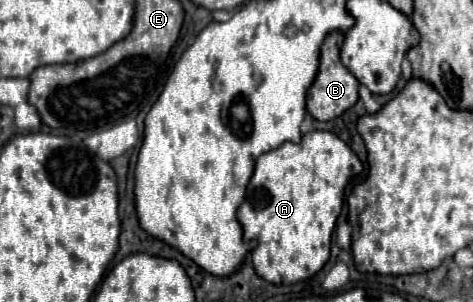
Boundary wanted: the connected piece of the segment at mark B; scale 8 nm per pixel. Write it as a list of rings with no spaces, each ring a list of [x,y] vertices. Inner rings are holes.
[[[330,32],[324,42],[322,42],[322,50],[320,50],[320,68],[318,68],[318,76],[308,92],[306,98],[306,108],[308,112],[316,118],[316,120],[332,120],[338,118],[342,112],[346,112],[348,108],[352,108],[358,100],[358,80],[350,74],[350,70],[346,70],[346,66],[340,62],[340,48],[344,44],[344,32]]]

